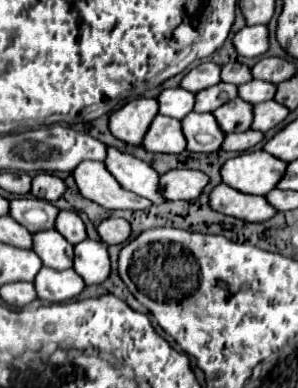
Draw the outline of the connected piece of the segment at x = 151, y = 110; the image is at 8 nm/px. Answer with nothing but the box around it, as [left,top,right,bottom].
[110,98,158,144]

